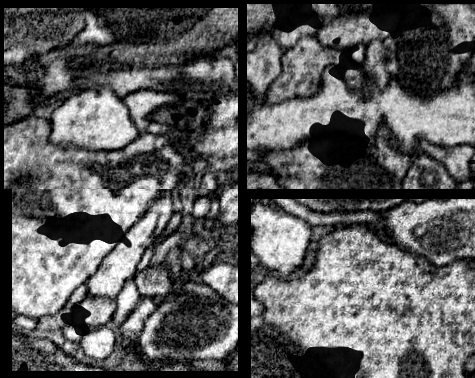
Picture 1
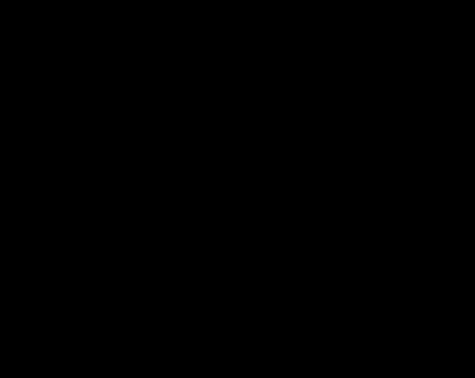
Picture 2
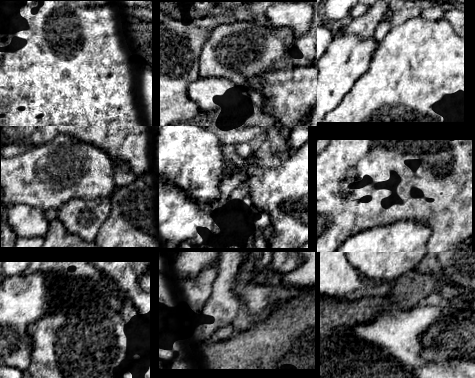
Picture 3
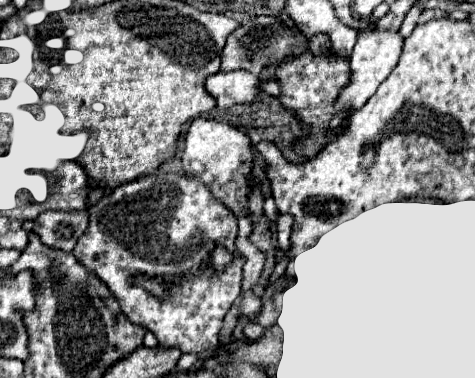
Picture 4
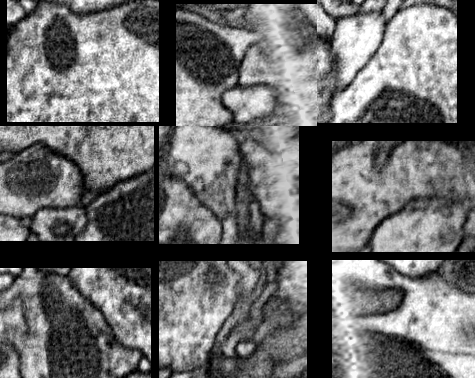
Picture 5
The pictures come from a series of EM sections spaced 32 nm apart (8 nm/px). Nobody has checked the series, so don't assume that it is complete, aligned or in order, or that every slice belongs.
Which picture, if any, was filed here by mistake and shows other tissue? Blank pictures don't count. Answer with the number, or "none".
none

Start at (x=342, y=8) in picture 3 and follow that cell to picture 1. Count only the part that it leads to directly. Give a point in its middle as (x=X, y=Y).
(x=98, y=343)

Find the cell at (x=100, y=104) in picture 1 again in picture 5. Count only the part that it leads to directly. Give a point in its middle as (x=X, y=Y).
(x=417, y=245)

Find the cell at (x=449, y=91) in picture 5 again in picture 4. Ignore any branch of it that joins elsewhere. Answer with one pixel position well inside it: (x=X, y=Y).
(x=456, y=122)

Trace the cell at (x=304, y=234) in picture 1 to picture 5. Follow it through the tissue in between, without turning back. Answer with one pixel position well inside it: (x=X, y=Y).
(x=207, y=158)

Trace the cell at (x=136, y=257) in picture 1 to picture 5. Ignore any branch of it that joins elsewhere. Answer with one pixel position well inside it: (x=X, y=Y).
(x=357, y=38)

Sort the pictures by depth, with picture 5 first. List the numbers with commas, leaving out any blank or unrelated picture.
5, 4, 3, 1

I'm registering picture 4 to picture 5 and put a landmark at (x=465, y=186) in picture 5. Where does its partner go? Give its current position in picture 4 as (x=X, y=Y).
(x=452, y=182)

